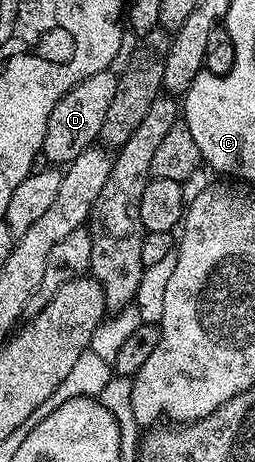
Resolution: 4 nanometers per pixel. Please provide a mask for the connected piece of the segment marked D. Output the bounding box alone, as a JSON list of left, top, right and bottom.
[42,70,118,166]

